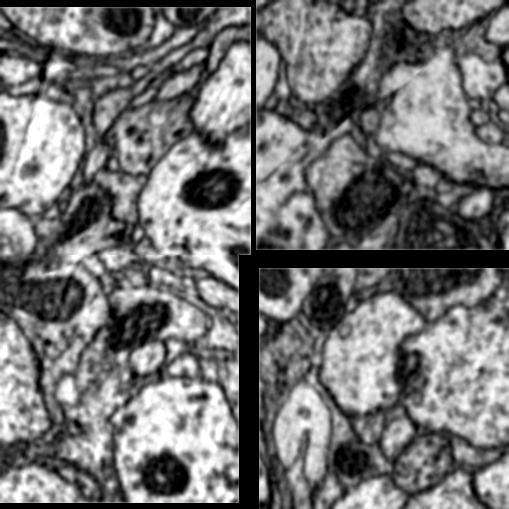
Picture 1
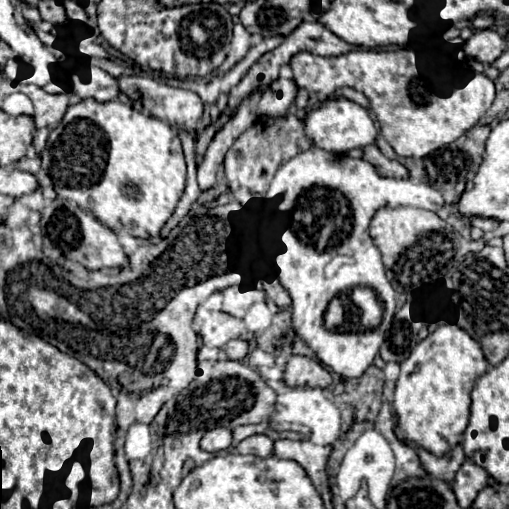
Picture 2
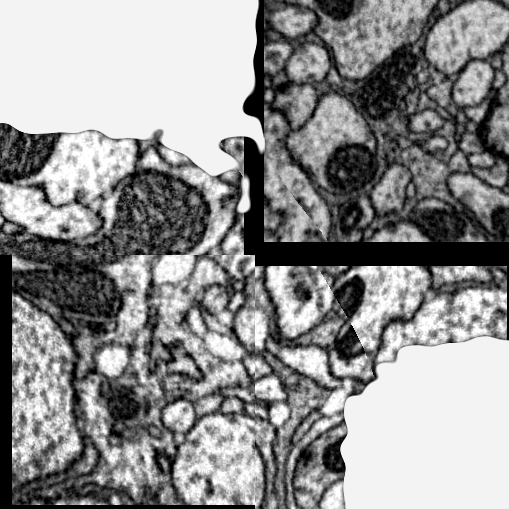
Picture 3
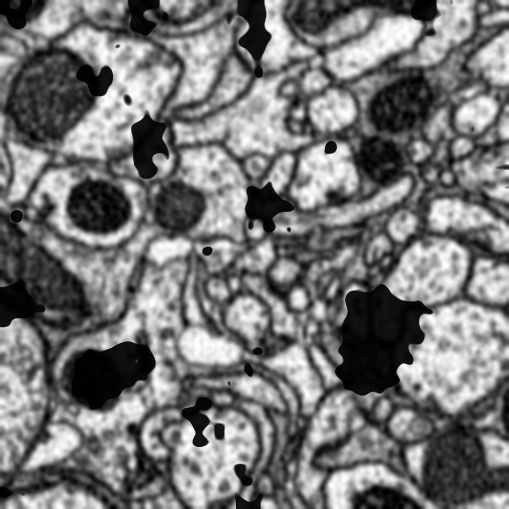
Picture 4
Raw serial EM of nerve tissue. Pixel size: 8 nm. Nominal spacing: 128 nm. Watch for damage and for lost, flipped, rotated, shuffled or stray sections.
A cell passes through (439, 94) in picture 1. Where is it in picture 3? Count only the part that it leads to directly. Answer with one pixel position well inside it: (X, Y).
(478, 29)

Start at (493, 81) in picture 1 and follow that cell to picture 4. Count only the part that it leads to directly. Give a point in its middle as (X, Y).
(473, 118)

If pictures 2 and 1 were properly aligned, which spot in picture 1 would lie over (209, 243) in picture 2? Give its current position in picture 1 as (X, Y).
(95, 206)

